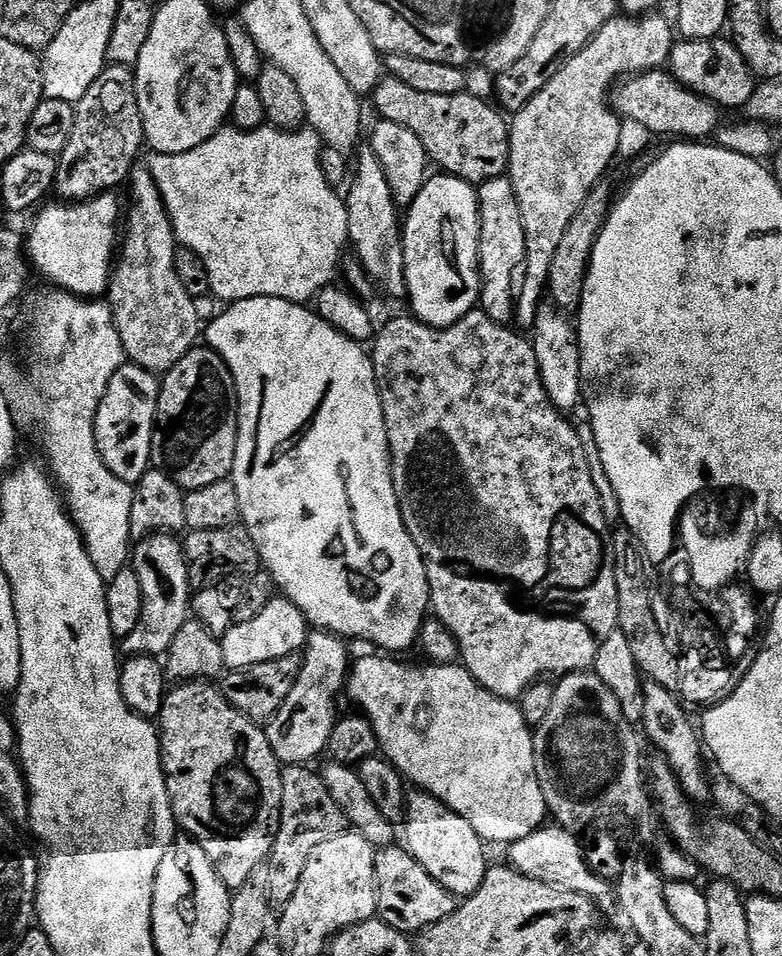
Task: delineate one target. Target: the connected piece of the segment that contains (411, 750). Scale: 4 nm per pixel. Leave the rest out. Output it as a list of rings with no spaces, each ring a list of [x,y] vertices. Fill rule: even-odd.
[[[364,656],[357,664],[355,661],[351,665],[346,685],[346,696],[349,696],[360,707],[357,709],[368,717],[368,721],[371,722],[378,734],[380,752],[400,771],[405,781],[409,785],[416,784],[412,786],[415,786],[419,791],[429,792],[434,798],[441,800],[450,810],[454,810],[462,818],[466,818],[466,822],[470,822],[470,826],[474,826],[476,833],[485,842],[493,840],[496,844],[507,846],[526,838],[531,832],[537,832],[545,823],[548,816],[548,807],[544,801],[542,786],[538,782],[538,770],[534,766],[534,742],[532,741],[534,732],[526,722],[526,718],[523,717],[519,703],[498,698],[490,690],[480,687],[476,679],[459,663],[423,662],[424,664],[399,664],[396,661],[399,659],[380,656]]]

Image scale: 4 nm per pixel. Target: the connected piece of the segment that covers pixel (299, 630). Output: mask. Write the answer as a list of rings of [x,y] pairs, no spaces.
[[[277,598],[257,614],[250,618],[250,622],[238,622],[233,624],[226,634],[220,637],[222,646],[222,658],[225,669],[243,670],[250,666],[258,666],[262,662],[274,662],[274,658],[286,658],[297,655],[308,641],[310,625],[307,618],[294,606],[294,602],[283,598]]]

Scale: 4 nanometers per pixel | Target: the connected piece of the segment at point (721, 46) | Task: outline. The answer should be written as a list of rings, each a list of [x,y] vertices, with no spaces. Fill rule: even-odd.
[[[684,38],[672,45],[672,56],[667,67],[672,76],[682,86],[686,86],[694,94],[720,105],[721,109],[743,109],[750,96],[754,94],[758,83],[757,77],[746,66],[742,54],[728,38]]]

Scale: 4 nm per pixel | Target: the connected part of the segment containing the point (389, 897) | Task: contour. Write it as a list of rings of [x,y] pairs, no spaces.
[[[389,846],[376,854],[376,911],[378,918],[405,934],[419,934],[431,924],[454,914],[458,900],[422,867],[422,862],[403,846]]]

